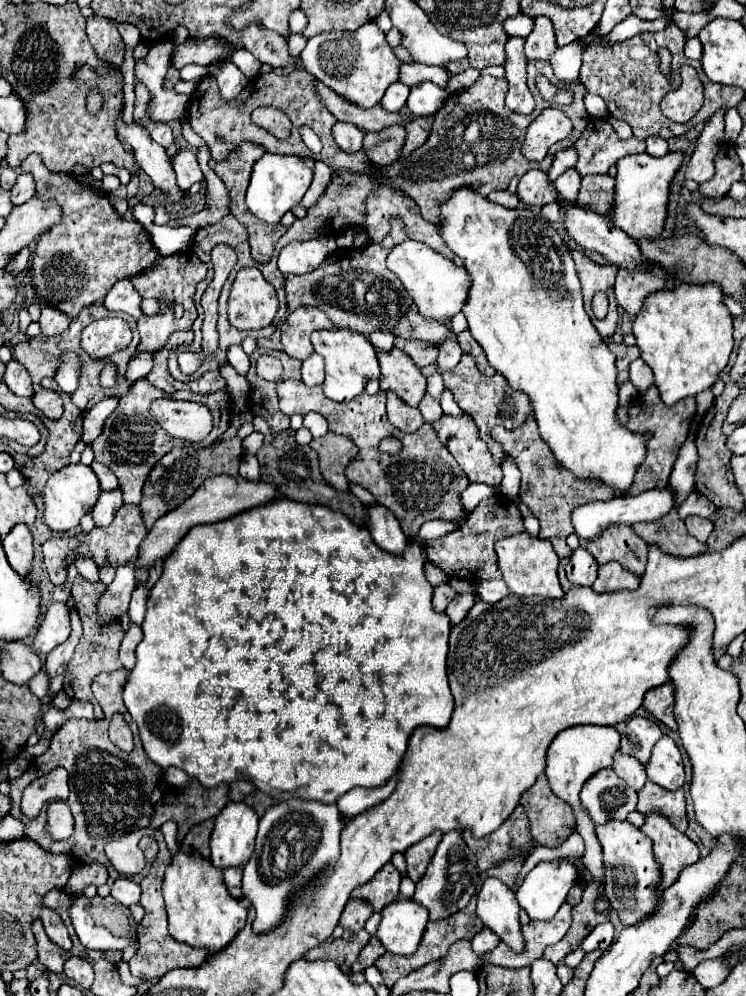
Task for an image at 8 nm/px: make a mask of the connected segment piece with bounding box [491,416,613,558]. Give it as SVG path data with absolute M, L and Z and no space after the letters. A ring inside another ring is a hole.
M533 416L521 428L515 428L515 430L505 430L503 426L493 426L491 438L503 446L505 454L511 456L521 470L519 498L533 512L533 516L539 520L539 526L541 526L539 536L551 540L559 558L569 558L571 548L565 544L565 538L569 534L573 534L571 512L577 506L587 504L587 502L611 500L613 498L611 490L607 490L607 486L597 484L597 482L575 480L569 470L563 470L563 466L559 466L559 462L555 462L555 456L553 456L551 448L547 446L547 442L543 442L543 438L539 436Z

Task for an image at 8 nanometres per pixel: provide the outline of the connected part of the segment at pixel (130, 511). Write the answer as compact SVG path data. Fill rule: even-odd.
M123 504L107 530L91 530L83 536L83 554L93 554L97 566L105 562L119 566L137 556L147 530L139 506Z

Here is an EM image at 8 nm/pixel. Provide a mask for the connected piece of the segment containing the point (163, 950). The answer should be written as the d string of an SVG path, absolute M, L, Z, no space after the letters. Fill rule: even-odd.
M153 830L151 836L159 844L159 854L157 854L149 874L141 880L141 906L145 908L145 918L137 926L139 950L129 960L129 966L131 966L131 972L135 976L143 976L147 980L153 980L153 978L159 980L159 978L163 978L165 972L169 972L173 968L197 968L197 966L201 966L207 960L207 952L197 952L195 948L189 948L189 946L173 940L167 932L167 914L165 914L165 904L163 904L163 896L161 896L161 884L163 884L165 868L171 864L171 854L165 846L161 830Z

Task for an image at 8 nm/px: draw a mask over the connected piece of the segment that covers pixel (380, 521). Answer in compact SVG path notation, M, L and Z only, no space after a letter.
M377 504L377 506L369 506L369 524L367 524L373 542L377 546L381 546L383 550L391 552L391 554L401 554L401 550L405 550L407 546L407 536L403 534L399 520L395 518L395 514Z

